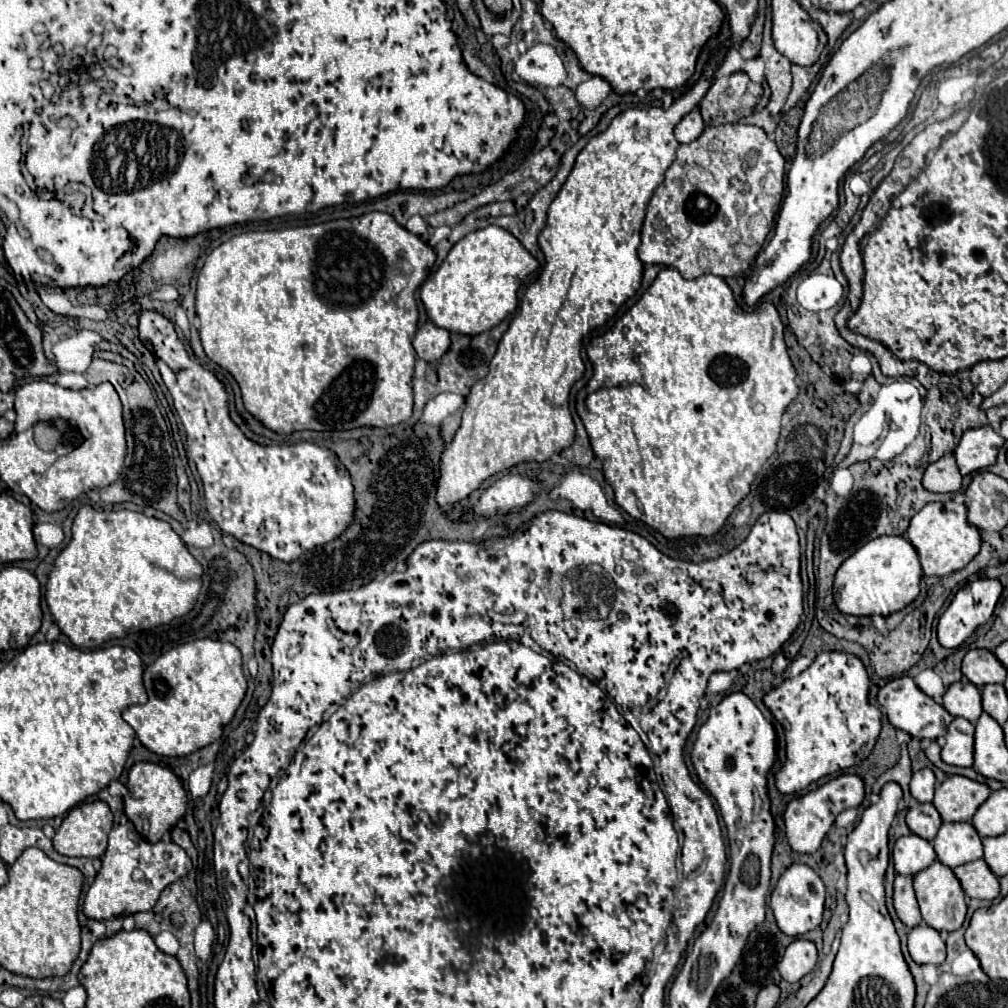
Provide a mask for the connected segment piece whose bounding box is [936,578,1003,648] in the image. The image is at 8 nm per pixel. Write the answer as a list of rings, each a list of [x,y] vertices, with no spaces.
[[[981,578],[981,580],[969,582],[963,588],[959,588],[959,592],[953,598],[953,602],[949,604],[949,608],[939,618],[936,630],[939,644],[943,648],[957,648],[959,644],[963,644],[973,634],[973,630],[979,624],[985,624],[991,618],[1001,592],[1003,592],[1001,582],[999,580],[991,580],[991,578]]]

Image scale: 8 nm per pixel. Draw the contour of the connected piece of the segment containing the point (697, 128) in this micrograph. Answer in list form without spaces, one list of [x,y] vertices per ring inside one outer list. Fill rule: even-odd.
[[[695,108],[693,112],[689,112],[687,116],[681,118],[681,122],[675,126],[675,138],[679,144],[687,144],[687,142],[693,142],[701,132],[703,132],[705,124],[703,124],[703,118],[699,114],[699,110]]]

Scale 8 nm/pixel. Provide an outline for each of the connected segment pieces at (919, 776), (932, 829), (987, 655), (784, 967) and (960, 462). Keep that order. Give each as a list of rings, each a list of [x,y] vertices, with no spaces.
[[[923,768],[923,770],[915,772],[913,780],[911,780],[911,796],[917,802],[931,802],[933,794],[935,794],[935,782],[937,780],[935,780],[933,770]]]
[[[917,804],[907,812],[907,826],[911,828],[913,834],[925,840],[933,840],[941,822],[943,822],[941,814],[933,804]]]
[[[987,648],[969,650],[963,658],[961,670],[969,678],[969,682],[973,682],[979,688],[993,682],[1005,682],[1005,676],[1007,676],[1007,668]]]
[[[797,938],[787,946],[787,950],[779,962],[781,978],[787,982],[797,982],[813,970],[815,962],[817,962],[815,944],[811,940]]]
[[[991,426],[971,428],[965,430],[957,448],[955,448],[955,462],[963,476],[971,472],[979,472],[991,466],[997,458],[997,450],[1003,446],[1005,438],[1001,438]]]

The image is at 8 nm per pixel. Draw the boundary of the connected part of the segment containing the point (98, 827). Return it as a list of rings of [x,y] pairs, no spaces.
[[[83,802],[69,810],[61,828],[55,832],[53,846],[63,856],[101,858],[111,826],[113,814],[105,802]]]

